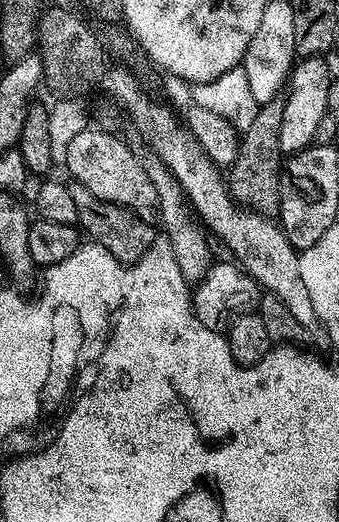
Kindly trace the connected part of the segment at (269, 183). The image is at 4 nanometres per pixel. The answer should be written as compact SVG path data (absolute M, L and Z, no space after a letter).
M285 96L259 104L252 124L241 132L237 157L226 177L228 190L238 203L248 207L277 206L281 193L282 154L279 151L280 123L284 123Z

